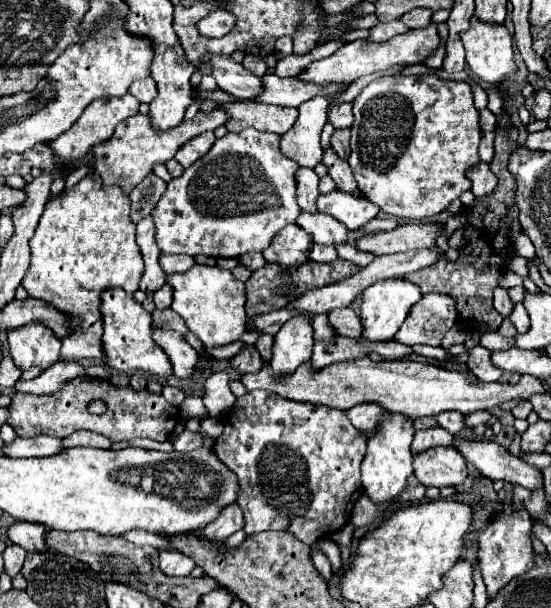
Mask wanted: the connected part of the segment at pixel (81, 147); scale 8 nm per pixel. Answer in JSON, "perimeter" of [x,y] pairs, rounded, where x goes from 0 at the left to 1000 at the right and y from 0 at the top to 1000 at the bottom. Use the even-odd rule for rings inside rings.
{"perimeter":[[[227,155],[223,161],[201,161],[201,164],[172,164],[165,168],[165,174],[158,174],[158,181],[147,188],[143,201],[136,201],[136,207],[129,207],[129,214],[122,214],[122,220],[111,220],[107,227],[100,227],[100,234],[93,234],[93,243],[100,247],[100,253],[118,266],[132,266],[140,260],[151,260],[172,237],[191,234],[194,227],[201,227],[201,220],[209,217],[209,207],[216,201],[227,201],[230,194],[245,191],[252,178],[252,164],[241,161],[238,155]]]}

